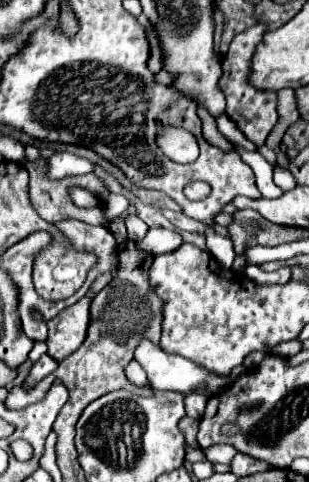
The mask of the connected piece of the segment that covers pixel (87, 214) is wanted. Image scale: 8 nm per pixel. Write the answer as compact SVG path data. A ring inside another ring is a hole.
M31 164L27 166L29 170L29 198L31 198L31 206L33 210L47 222L57 222L57 220L67 220L67 218L75 218L75 220L80 220L85 223L94 225L94 226L103 226L109 227L109 224L105 222L103 211L100 207L94 207L90 209L81 209L73 204L71 196L69 196L69 190L79 186L79 188L85 188L93 194L97 194L99 198L107 196L109 192L105 190L103 182L99 178L95 178L93 174L81 174L81 176L67 176L67 178L61 178L61 180L49 180L43 176L41 168L37 164Z

